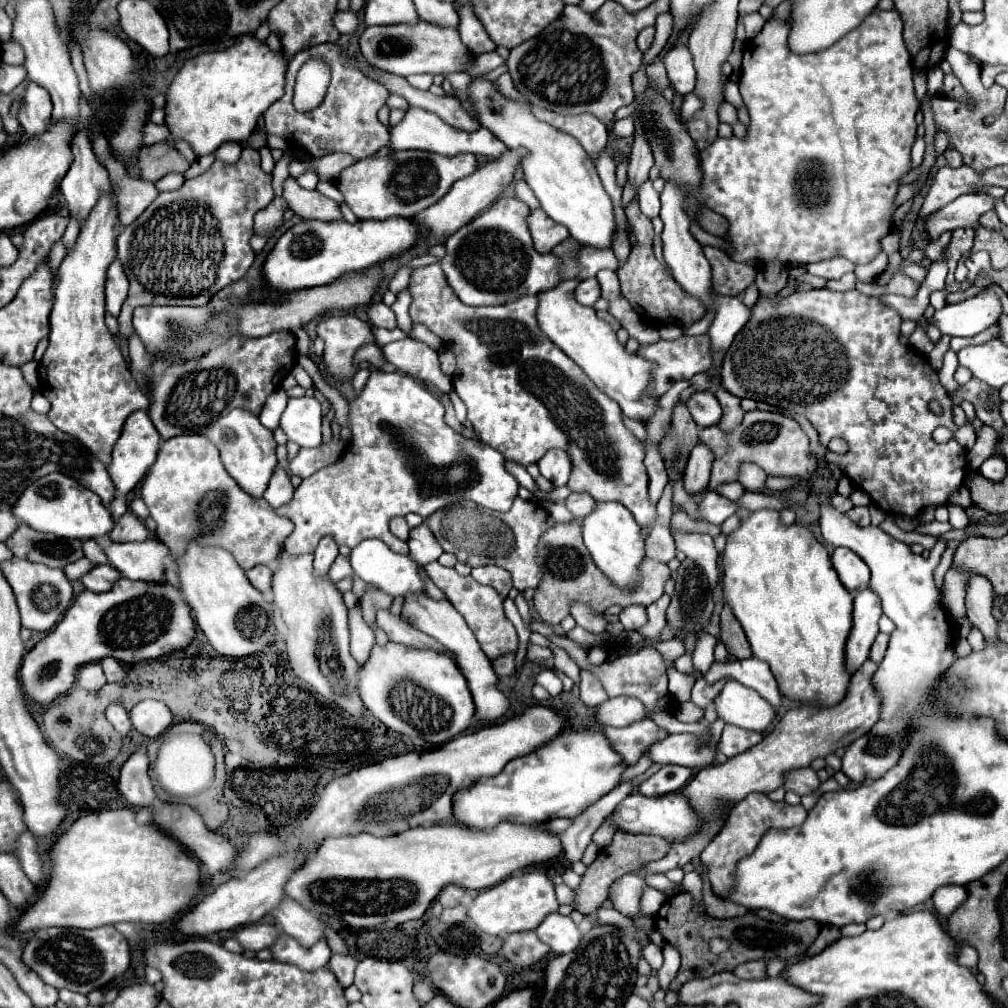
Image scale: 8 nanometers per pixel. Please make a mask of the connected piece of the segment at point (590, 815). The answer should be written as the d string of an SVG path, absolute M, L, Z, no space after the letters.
M625 781L623 785L615 787L613 791L609 791L605 797L601 797L597 803L593 803L591 807L587 807L579 817L573 819L573 825L559 833L559 839L563 841L565 847L565 857L575 863L581 861L585 847L591 843L593 833L597 831L597 827L605 821L605 817L609 817L613 813L613 809L627 797L633 793L633 787L629 781Z

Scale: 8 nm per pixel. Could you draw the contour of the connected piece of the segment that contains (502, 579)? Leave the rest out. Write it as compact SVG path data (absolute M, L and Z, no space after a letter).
M485 565L485 567L475 567L471 577L477 581L477 583L487 583L491 585L495 591L501 593L501 597L507 597L507 593L511 591L513 587L513 581L511 581L511 573L507 573L503 567L497 567L497 565Z

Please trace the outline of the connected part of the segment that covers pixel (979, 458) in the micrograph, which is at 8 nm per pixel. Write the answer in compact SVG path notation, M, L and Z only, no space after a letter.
M983 425L979 431L977 431L977 443L973 445L973 449L967 453L967 461L969 461L969 467L971 469L979 469L979 465L991 457L993 449L995 449L995 429L991 429L989 425Z

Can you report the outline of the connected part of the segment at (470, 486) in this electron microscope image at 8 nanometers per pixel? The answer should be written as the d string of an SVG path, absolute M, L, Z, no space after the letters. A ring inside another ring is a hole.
M373 373L361 395L349 403L349 421L353 437L341 461L303 479L301 487L295 489L295 497L291 499L291 503L277 509L279 515L285 515L295 523L295 531L285 541L285 551L291 553L291 557L313 553L315 545L325 535L331 535L337 545L347 545L351 549L363 539L375 537L387 543L392 551L406 555L409 553L407 542L398 539L389 531L391 517L417 513L427 519L437 509L459 501L473 501L493 511L511 509L519 483L503 467L503 455L491 449L489 445L483 445L481 441L465 439L465 435L455 433L445 423L445 407L441 405L441 401L411 375ZM397 439L405 441L407 445L397 447Z

